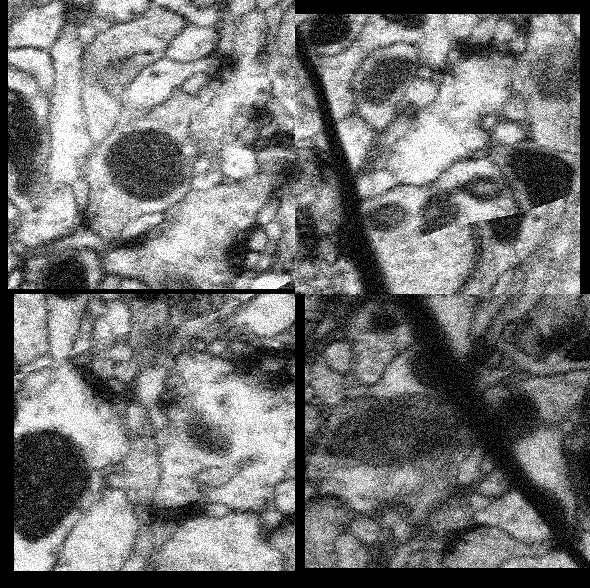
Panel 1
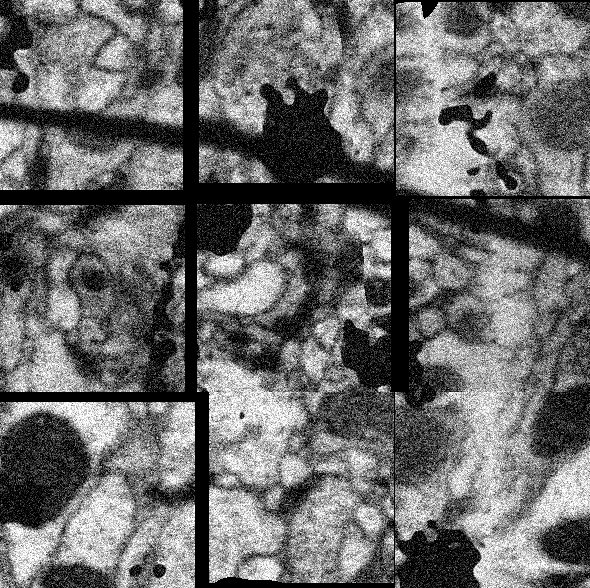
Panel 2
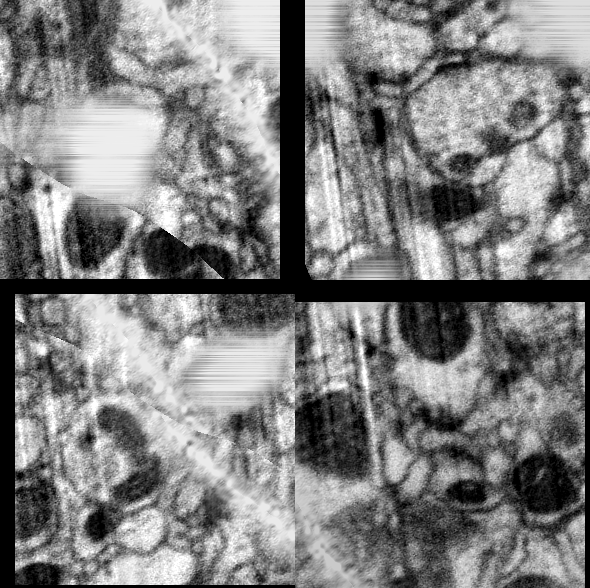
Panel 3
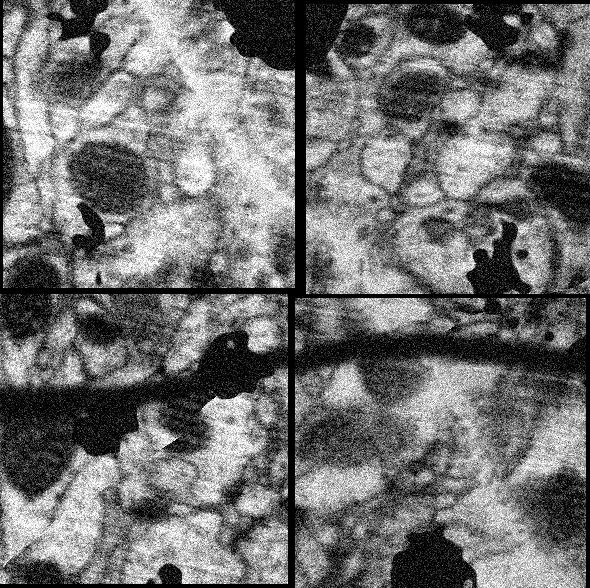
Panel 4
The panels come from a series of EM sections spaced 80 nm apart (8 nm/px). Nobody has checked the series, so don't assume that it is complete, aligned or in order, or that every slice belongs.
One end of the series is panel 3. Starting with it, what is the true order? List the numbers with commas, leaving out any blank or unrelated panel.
3, 4, 1, 2

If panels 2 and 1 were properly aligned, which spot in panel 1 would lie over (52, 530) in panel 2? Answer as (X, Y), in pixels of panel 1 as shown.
(52, 544)

